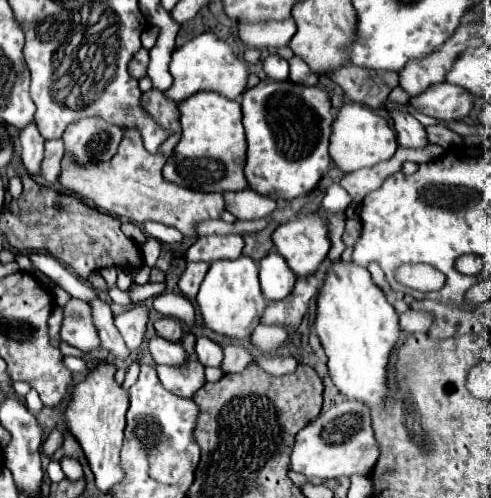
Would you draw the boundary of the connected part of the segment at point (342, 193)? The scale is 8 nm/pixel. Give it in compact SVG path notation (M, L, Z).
M332 184L322 200L322 206L330 212L344 212L350 206L350 202L352 202L350 194L340 184Z

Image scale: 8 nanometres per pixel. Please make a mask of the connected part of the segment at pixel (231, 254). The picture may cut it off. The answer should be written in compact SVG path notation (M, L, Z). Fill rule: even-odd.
M238 234L228 236L202 236L186 250L186 262L214 262L236 260L242 254L244 240Z

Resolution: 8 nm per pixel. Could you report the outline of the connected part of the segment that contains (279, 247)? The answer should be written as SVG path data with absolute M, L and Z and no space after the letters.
M298 214L294 220L280 224L272 242L276 254L286 260L298 278L314 274L330 250L326 220L316 214Z

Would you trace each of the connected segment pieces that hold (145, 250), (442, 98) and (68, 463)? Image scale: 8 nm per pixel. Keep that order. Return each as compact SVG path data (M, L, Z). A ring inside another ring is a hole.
M148 238L144 244L142 244L142 256L144 256L144 264L146 266L154 266L158 256L160 256L160 250L162 250L162 242L156 240L156 238Z
M448 82L432 84L428 88L428 92L424 90L422 94L414 96L410 100L410 104L418 112L422 112L434 120L442 120L442 122L462 120L468 116L468 112L474 106L470 92L464 92L464 88L456 88Z
M62 458L60 464L62 464L62 470L64 470L64 474L66 474L68 480L76 482L76 480L82 478L82 466L78 464L78 460L74 460L74 458Z

